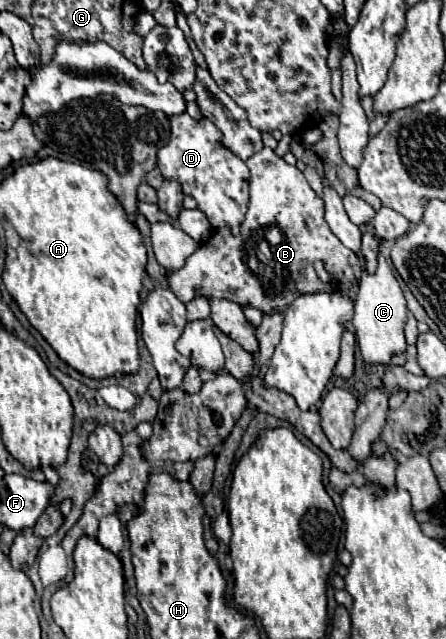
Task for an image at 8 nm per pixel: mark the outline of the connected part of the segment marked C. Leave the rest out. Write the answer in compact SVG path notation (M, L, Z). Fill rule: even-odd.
M383 253L379 255L379 267L373 275L363 273L359 293L355 299L355 315L353 315L353 325L355 325L355 337L361 347L361 355L369 363L383 363L387 365L391 355L397 351L405 351L405 337L403 337L403 327L407 321L407 305L403 291L387 265Z

